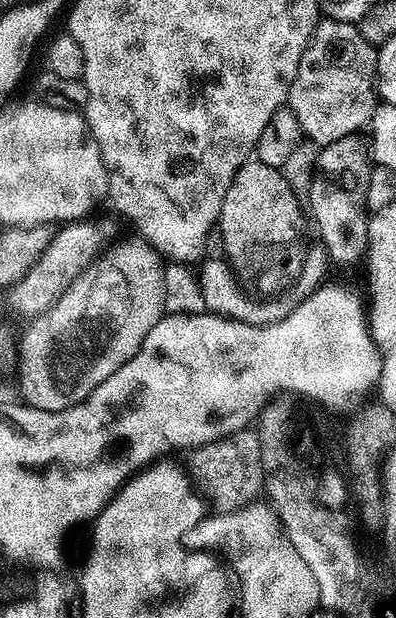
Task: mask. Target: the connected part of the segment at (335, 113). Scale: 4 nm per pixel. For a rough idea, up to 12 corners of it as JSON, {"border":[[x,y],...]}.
{"border":[[317,22],[287,105],[328,146],[369,125],[376,51]]}

